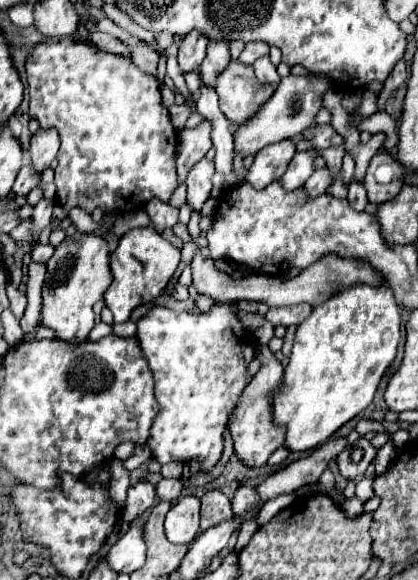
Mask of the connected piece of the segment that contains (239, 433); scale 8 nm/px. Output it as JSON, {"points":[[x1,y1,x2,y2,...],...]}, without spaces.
{"points":[[259,346,257,358,261,360,263,368,253,376,251,384,245,388,239,404,235,406,235,410,229,416,229,424,227,424,227,430,231,432,231,438,233,438,235,454,237,454,239,462,249,466,249,468,263,466,267,462,267,458,279,446,283,446,283,440,285,440,285,428,273,424,271,402,269,402,269,396,273,396,273,392,281,386,283,366,279,364,279,360,273,356,273,352,267,346]]}

